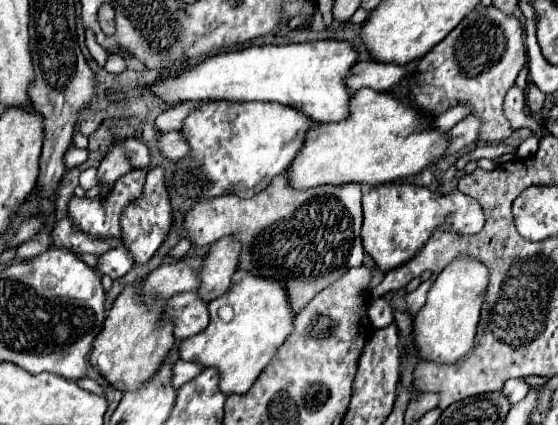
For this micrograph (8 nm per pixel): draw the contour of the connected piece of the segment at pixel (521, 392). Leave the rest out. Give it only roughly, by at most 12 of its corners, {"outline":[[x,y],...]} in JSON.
{"outline":[[512,378],[502,392],[512,404],[526,398],[530,384],[524,378]]}

